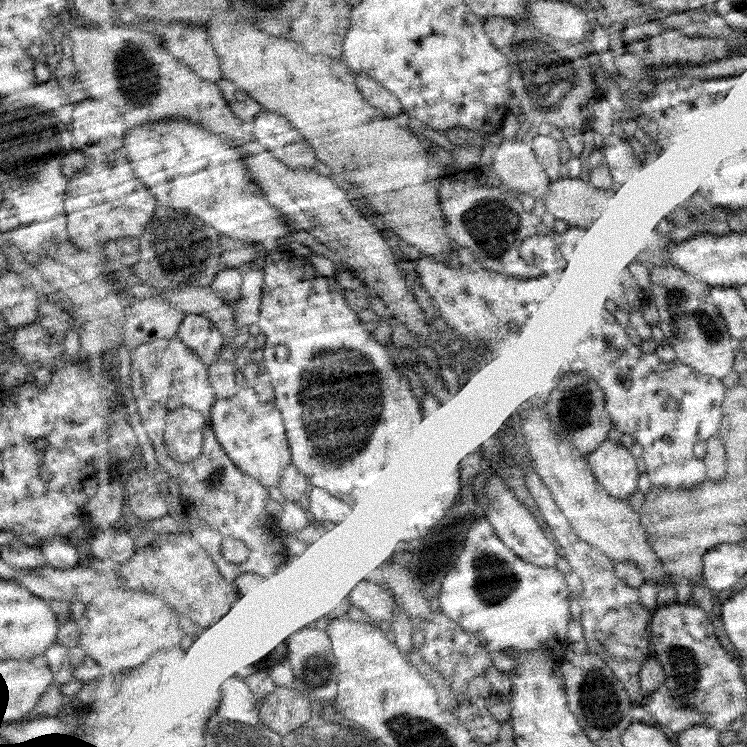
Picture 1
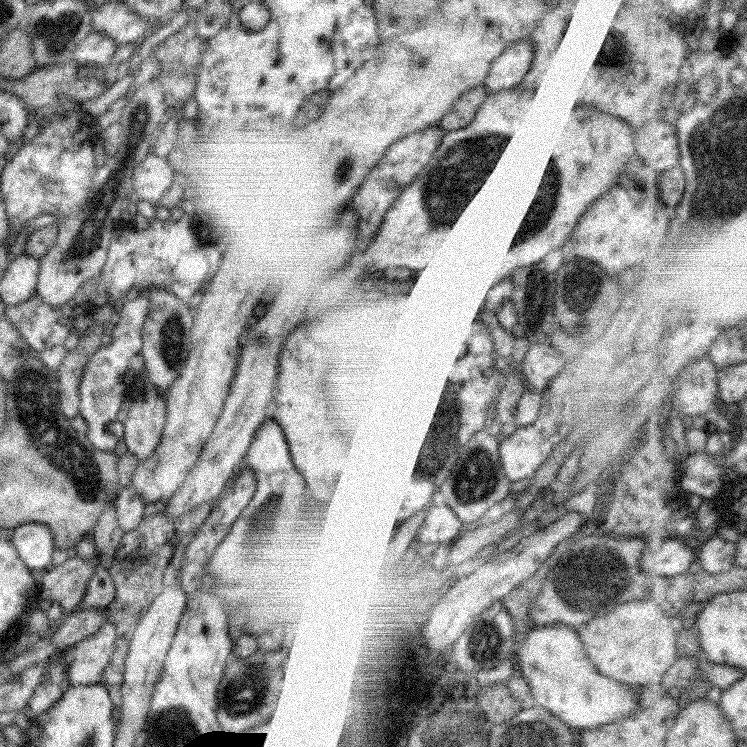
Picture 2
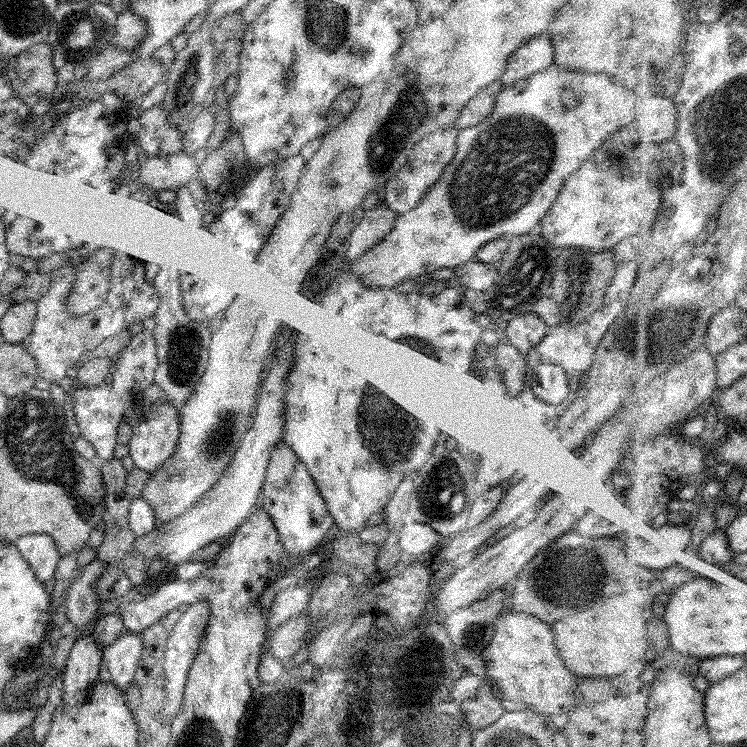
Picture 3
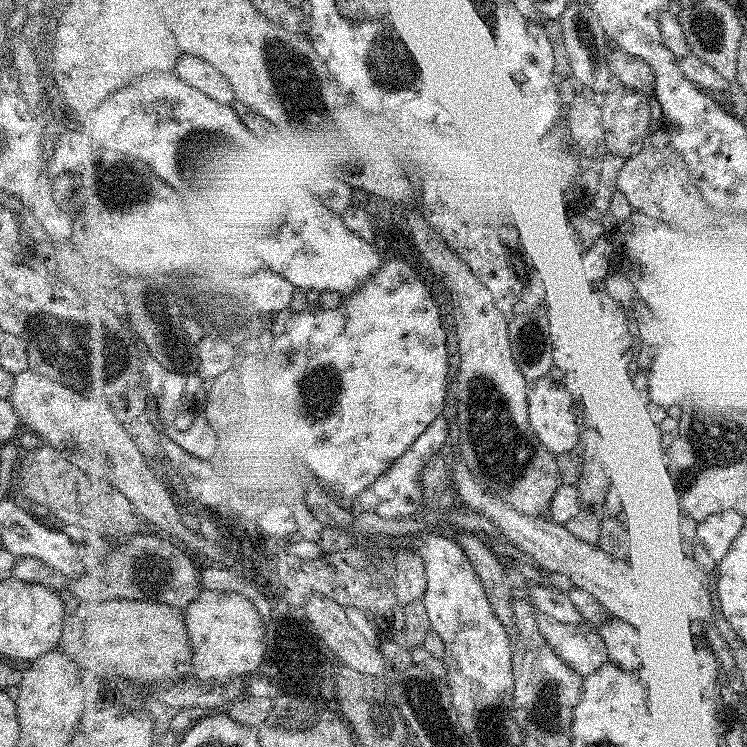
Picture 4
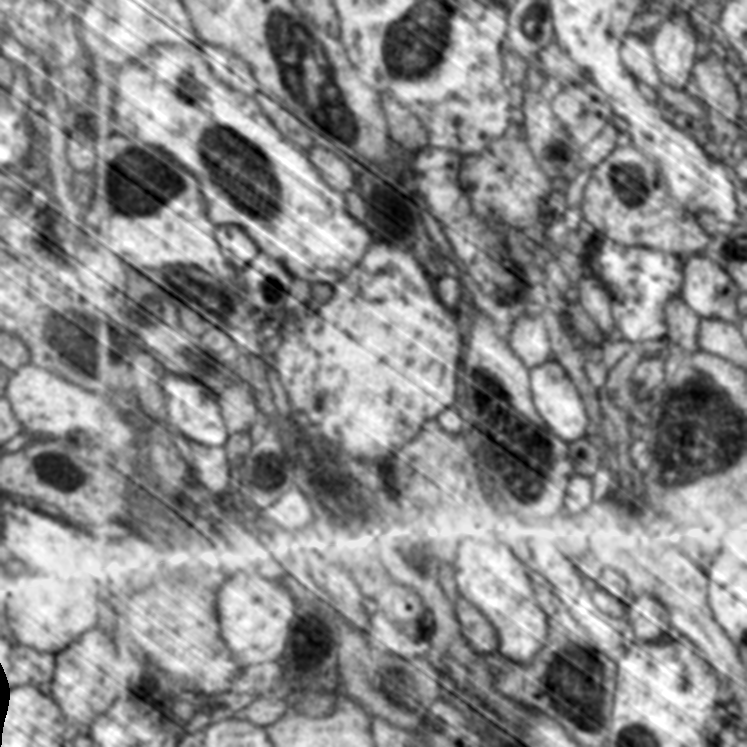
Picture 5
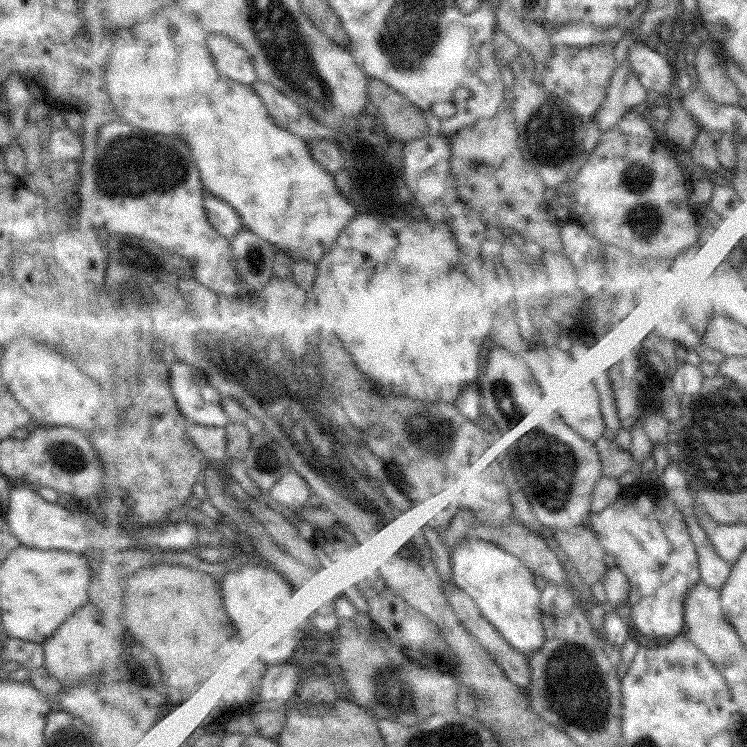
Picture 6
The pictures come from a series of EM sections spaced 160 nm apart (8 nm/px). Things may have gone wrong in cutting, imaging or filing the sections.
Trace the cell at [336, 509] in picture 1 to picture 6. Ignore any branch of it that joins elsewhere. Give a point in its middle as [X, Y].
[294, 493]

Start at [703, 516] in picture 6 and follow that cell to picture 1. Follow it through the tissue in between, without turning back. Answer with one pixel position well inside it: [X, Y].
[730, 563]

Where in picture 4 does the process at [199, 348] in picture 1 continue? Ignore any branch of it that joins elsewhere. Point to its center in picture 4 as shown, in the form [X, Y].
[219, 356]

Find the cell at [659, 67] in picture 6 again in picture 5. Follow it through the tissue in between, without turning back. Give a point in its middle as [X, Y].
[638, 57]

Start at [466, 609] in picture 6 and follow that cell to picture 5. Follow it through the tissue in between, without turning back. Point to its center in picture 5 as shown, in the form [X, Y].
[482, 635]

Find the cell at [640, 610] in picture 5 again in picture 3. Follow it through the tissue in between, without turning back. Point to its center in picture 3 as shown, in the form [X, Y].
[81, 673]

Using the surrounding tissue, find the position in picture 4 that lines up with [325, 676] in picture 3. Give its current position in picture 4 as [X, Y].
[387, 661]

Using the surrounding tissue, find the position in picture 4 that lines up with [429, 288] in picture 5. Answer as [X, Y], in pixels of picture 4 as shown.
[429, 290]

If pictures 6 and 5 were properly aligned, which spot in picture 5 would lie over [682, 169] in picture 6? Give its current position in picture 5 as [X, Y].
[688, 177]

